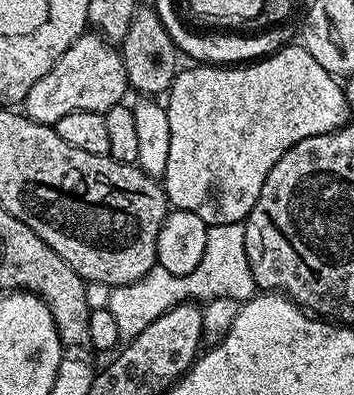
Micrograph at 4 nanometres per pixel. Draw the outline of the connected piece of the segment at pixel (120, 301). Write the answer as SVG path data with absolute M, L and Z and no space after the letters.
M226 223L216 227L208 226L208 240L205 242L205 253L200 264L187 276L174 276L168 270L156 265L145 273L135 283L130 283L128 287L112 287L107 308L109 313L113 313L113 318L117 320L117 333L120 340L126 341L137 337L143 329L153 325L157 317L168 311L170 307L175 307L179 303L188 301L208 301L215 298L233 298L238 301L254 299L257 288L253 281L253 273L249 269L249 257L245 257L245 229L243 223Z

